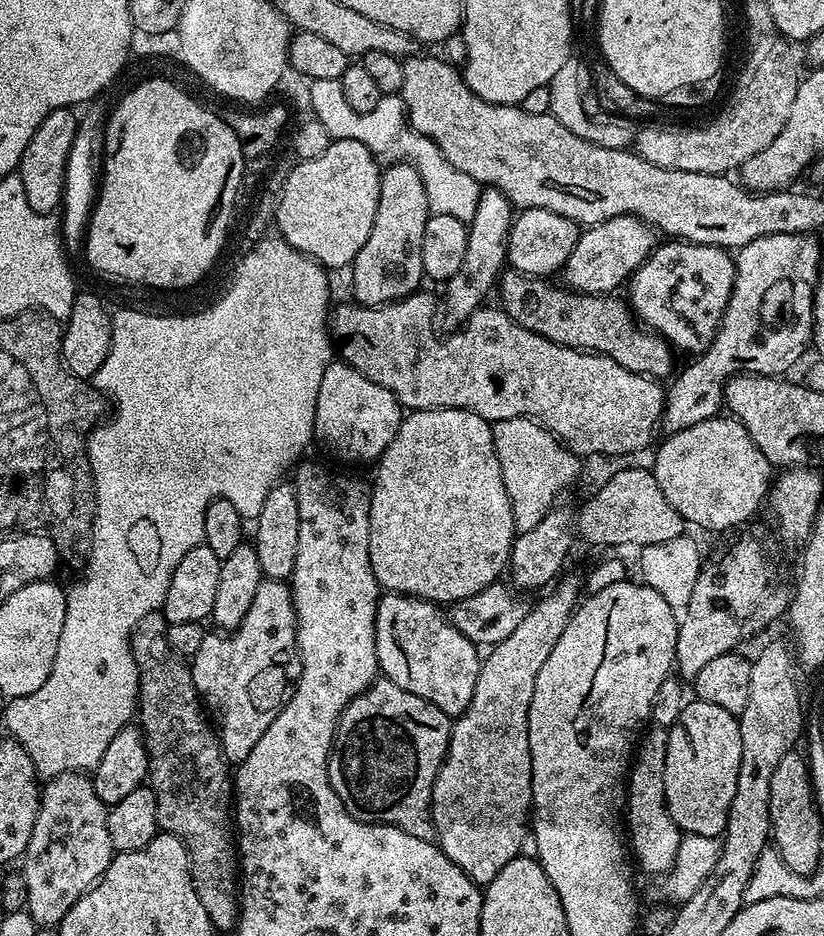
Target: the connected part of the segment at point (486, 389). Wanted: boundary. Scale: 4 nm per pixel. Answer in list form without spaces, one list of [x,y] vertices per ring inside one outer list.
[[[425,290],[411,292],[406,298],[395,300],[389,304],[340,304],[331,309],[330,312],[330,332],[338,345],[338,356],[341,361],[349,364],[359,374],[365,375],[370,382],[377,383],[378,386],[390,390],[397,402],[408,410],[421,412],[422,410],[438,410],[439,408],[457,408],[458,410],[470,410],[478,414],[483,420],[495,422],[498,420],[509,420],[510,418],[531,418],[537,424],[542,425],[546,431],[552,433],[569,452],[573,452],[577,458],[584,456],[624,456],[627,452],[640,452],[652,439],[655,441],[656,428],[661,427],[662,417],[664,415],[665,389],[662,387],[659,379],[634,374],[626,370],[626,366],[618,366],[614,358],[609,356],[599,356],[597,352],[585,352],[578,348],[567,348],[558,342],[550,342],[542,334],[534,334],[518,322],[514,322],[506,313],[503,307],[488,308],[481,306],[477,308],[470,318],[459,325],[449,336],[439,336],[436,333],[436,300]]]

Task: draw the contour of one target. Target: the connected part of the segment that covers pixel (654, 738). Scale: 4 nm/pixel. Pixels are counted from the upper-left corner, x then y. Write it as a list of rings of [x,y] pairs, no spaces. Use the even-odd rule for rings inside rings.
[[[649,727],[635,749],[626,781],[626,840],[638,868],[640,863],[642,871],[649,872],[652,876],[658,875],[657,877],[667,874],[674,866],[682,835],[674,818],[670,818],[670,810],[666,802],[664,775],[666,774],[667,745],[668,729]]]

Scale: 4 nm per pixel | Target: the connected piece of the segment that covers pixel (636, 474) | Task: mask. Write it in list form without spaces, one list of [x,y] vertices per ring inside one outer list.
[[[647,467],[620,468],[597,490],[596,500],[590,501],[580,516],[578,512],[574,528],[592,544],[605,544],[608,548],[636,544],[635,547],[641,549],[685,535],[686,521],[670,502],[666,502],[666,494],[662,494],[651,470]]]

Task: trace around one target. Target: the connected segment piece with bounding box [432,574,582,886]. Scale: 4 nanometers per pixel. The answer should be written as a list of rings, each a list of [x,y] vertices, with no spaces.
[[[564,574],[559,577],[555,581],[554,587],[551,590],[545,591],[543,593],[544,596],[539,601],[538,599],[533,603],[532,609],[530,610],[530,614],[526,614],[526,618],[522,618],[522,622],[519,626],[515,628],[510,633],[510,638],[506,638],[502,642],[498,642],[497,644],[491,645],[490,651],[492,652],[483,657],[480,662],[480,673],[478,674],[478,682],[474,686],[474,698],[470,698],[470,706],[466,708],[463,714],[461,716],[455,717],[453,726],[452,726],[452,733],[450,734],[450,738],[448,739],[448,753],[444,755],[444,761],[442,762],[442,766],[438,770],[438,774],[436,775],[436,781],[434,782],[434,786],[432,787],[432,830],[434,833],[434,840],[435,843],[440,845],[440,848],[442,851],[446,854],[446,858],[450,858],[450,862],[454,862],[459,866],[460,869],[462,869],[467,876],[471,878],[474,883],[486,886],[487,884],[492,881],[494,878],[494,874],[498,874],[498,870],[502,870],[502,866],[506,866],[506,862],[510,862],[514,857],[521,855],[522,849],[520,848],[524,844],[524,836],[526,840],[526,833],[529,831],[530,828],[530,809],[532,807],[532,755],[530,754],[530,734],[528,733],[528,715],[530,714],[530,702],[534,698],[534,682],[538,678],[538,670],[542,670],[542,665],[545,664],[546,658],[550,658],[550,650],[554,650],[554,646],[558,642],[558,638],[562,638],[562,630],[566,630],[566,626],[570,622],[570,618],[572,617],[572,613],[576,611],[578,605],[581,603],[582,595],[580,596],[580,588],[582,592],[582,580],[580,577],[580,580],[576,576],[568,576],[569,574]]]

